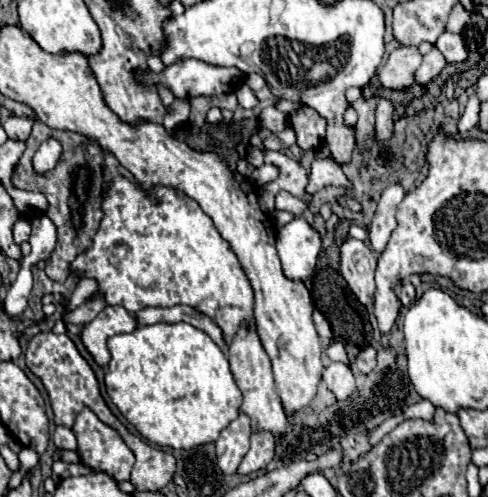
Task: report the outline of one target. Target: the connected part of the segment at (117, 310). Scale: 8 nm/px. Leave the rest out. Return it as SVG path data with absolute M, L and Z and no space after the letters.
M106 306L90 324L82 330L82 342L88 352L94 356L96 364L106 366L110 362L110 352L106 340L114 334L134 332L138 326L134 314L130 314L122 306Z

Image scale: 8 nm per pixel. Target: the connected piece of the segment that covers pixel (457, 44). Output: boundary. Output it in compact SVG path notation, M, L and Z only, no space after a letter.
M444 32L436 44L434 44L448 62L464 62L466 60L466 46L464 46L464 40L460 34L450 34L450 32Z

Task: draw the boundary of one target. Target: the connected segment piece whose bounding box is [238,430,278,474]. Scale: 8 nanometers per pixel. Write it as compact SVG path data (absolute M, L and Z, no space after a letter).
M254 432L252 434L252 446L250 446L250 452L244 456L242 464L238 466L238 472L240 474L250 474L250 472L256 472L260 468L264 468L272 456L274 456L274 448L276 448L276 436L272 432Z

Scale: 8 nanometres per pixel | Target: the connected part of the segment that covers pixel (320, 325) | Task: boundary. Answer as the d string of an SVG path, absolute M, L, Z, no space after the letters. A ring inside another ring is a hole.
M316 310L314 312L314 324L316 324L316 330L318 330L318 334L320 334L320 338L326 338L326 344L328 342L332 342L334 340L334 336L332 336L332 328L330 328L330 324L328 324L328 320Z

